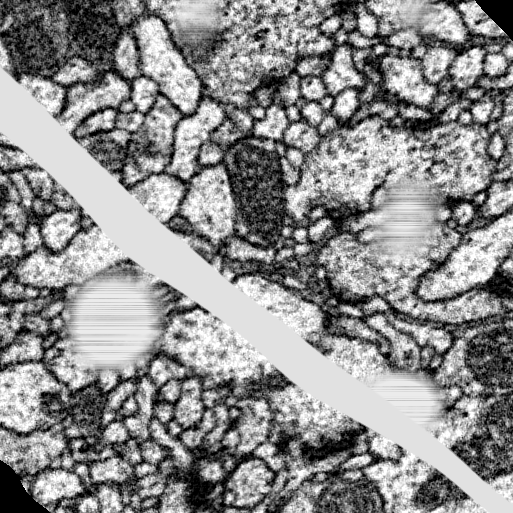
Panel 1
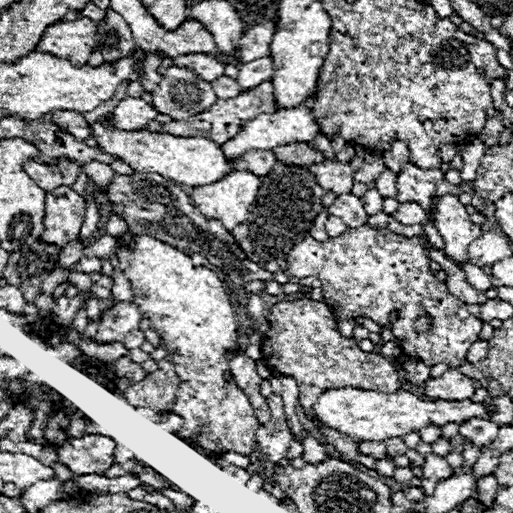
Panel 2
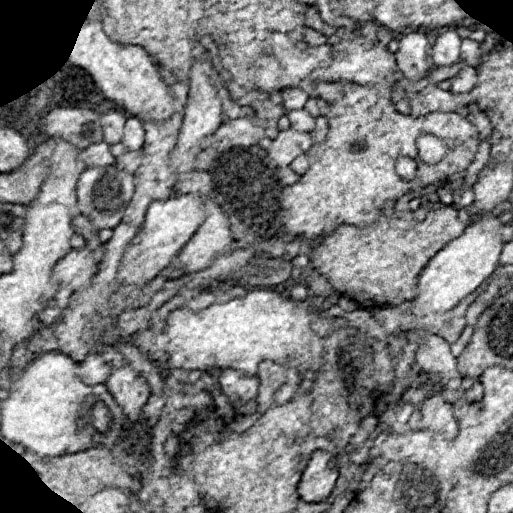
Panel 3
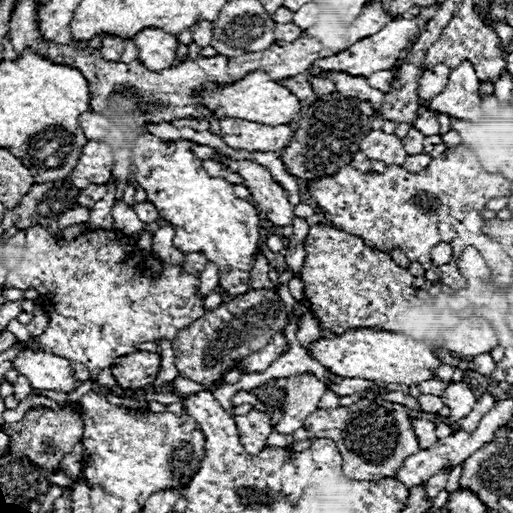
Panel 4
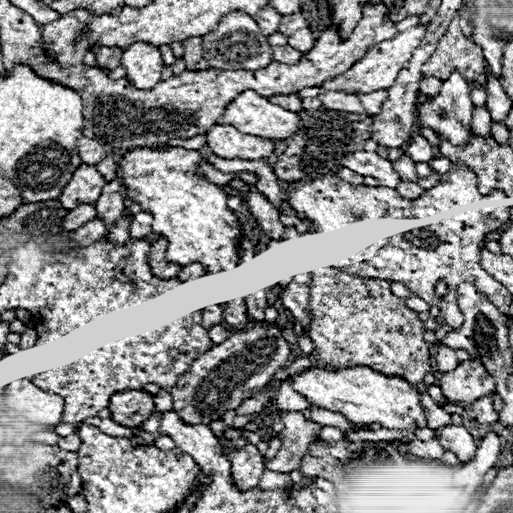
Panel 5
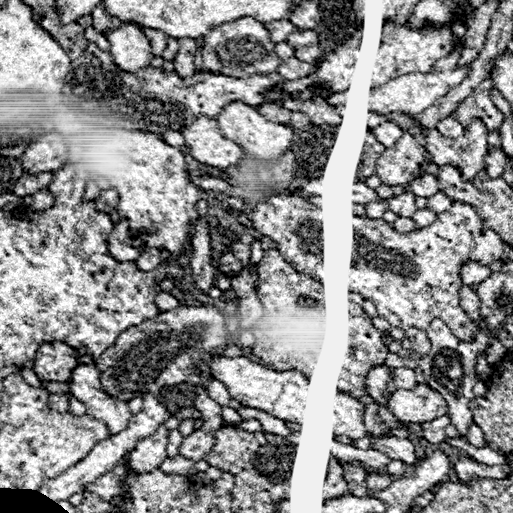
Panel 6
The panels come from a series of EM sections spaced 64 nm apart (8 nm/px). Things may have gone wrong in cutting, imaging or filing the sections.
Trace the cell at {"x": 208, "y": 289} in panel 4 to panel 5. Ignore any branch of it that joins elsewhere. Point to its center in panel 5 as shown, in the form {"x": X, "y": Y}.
{"x": 212, "y": 314}

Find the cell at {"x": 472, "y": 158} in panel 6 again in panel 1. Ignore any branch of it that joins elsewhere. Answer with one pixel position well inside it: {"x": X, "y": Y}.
{"x": 341, "y": 74}

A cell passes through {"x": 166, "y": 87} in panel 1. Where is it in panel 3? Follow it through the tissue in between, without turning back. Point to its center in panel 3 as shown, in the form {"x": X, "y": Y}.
{"x": 126, "y": 75}

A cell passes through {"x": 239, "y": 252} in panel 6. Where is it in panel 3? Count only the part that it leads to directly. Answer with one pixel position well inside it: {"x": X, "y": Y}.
{"x": 247, "y": 267}

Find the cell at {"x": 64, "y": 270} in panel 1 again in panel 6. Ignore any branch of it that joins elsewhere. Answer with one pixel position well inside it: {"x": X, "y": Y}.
{"x": 262, "y": 139}

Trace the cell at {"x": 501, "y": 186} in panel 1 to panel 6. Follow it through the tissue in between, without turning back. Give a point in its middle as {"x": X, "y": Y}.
{"x": 423, "y": 404}

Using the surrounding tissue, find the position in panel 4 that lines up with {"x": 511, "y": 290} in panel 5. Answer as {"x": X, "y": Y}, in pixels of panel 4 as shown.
{"x": 512, "y": 256}

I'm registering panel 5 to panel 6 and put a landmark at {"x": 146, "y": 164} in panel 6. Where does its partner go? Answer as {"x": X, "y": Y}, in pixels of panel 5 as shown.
{"x": 174, "y": 174}

